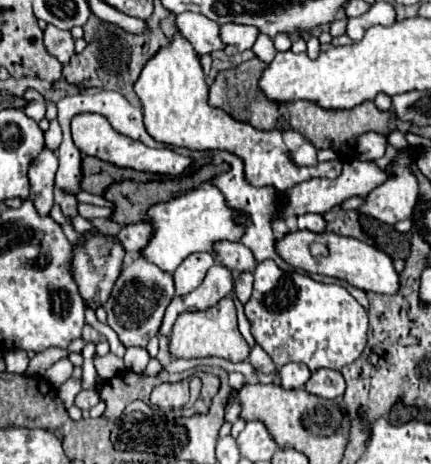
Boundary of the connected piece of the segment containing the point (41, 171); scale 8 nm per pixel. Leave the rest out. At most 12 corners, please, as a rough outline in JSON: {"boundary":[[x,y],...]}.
{"boundary":[[44,147],[32,161],[30,199],[40,215],[52,201],[56,151]]}

